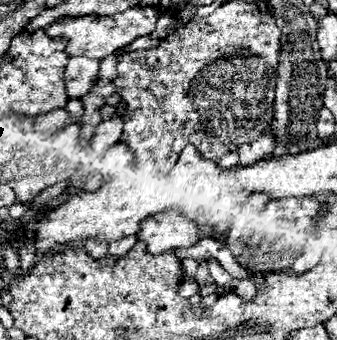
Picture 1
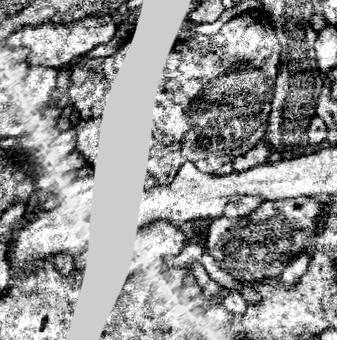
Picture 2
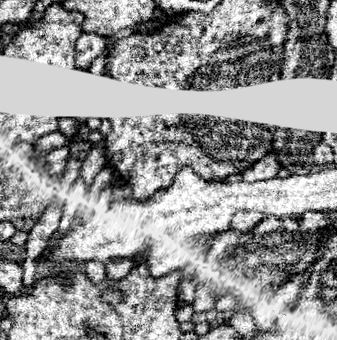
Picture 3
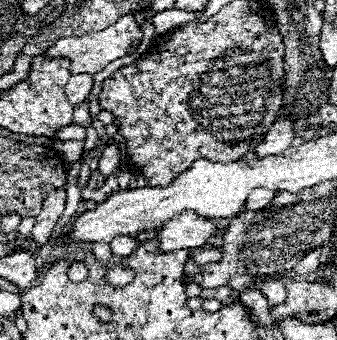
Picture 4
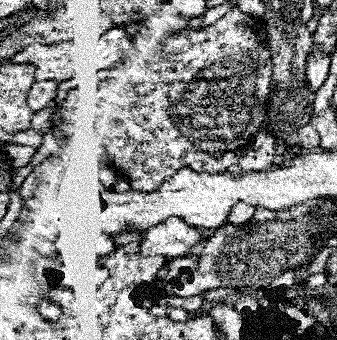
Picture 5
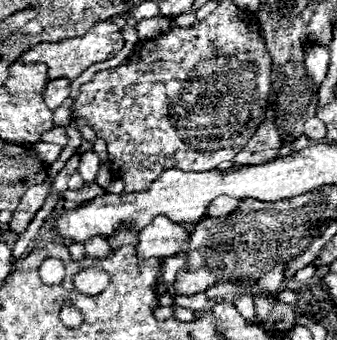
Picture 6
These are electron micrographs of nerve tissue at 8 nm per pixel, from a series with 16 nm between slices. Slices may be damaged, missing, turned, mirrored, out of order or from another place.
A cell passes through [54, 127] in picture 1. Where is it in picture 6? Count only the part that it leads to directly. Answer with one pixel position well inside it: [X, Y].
[59, 136]

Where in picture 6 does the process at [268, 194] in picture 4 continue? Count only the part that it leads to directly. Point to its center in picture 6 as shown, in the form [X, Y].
[223, 206]

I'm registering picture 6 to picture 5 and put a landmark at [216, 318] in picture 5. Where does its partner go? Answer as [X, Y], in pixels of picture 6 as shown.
[218, 315]

